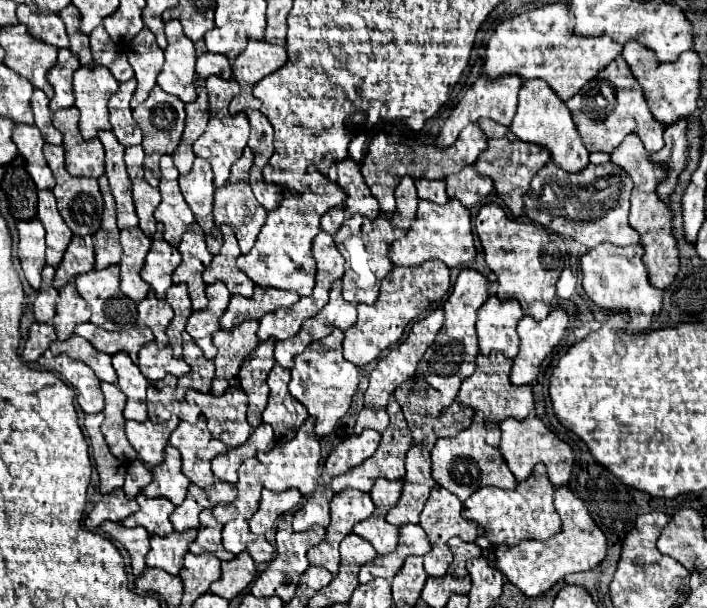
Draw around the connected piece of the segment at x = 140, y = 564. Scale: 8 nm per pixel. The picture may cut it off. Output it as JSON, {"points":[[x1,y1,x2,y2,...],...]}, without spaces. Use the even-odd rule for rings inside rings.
{"points":[[105,521,101,525,101,529,111,535,113,539,117,539,129,553,131,553,131,569,133,569,133,575,141,575,145,571,145,555,149,551,149,533,141,527,125,527,121,523,113,523,113,521]]}

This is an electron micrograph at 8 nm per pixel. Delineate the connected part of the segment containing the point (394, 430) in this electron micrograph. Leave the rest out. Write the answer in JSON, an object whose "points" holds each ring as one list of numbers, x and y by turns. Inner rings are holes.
{"points":[[393,397,389,399,387,413,389,413,389,417,391,417,391,423,389,423,389,427,383,431,381,443,379,443,375,455,369,457,365,463,361,463,361,467,351,467,347,473,337,475,337,477,331,481,331,487,333,487,335,493,339,493,339,491,343,491,343,489,347,489,347,487,355,487,355,489,359,489,359,491,369,493,371,487,373,487,373,483,375,483,379,477,385,477,385,479,401,479,401,477,405,475,405,453,407,453,407,449,409,449,409,445,411,445,413,439,411,439,409,427,405,425,405,417,403,417,403,413,401,413,401,407,399,407,399,403,397,403]]}

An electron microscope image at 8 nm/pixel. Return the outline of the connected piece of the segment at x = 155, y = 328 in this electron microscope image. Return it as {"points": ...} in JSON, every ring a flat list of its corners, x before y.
{"points":[[149,293,147,299,137,303,137,325,145,325,153,331,157,345,167,345,165,327,173,319,173,309,167,305,167,301,157,299,153,293]]}

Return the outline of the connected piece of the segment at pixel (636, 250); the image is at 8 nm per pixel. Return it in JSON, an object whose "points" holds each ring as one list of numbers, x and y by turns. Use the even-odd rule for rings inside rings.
{"points":[[597,245,597,249,589,249,581,257,583,271,583,287,593,303,603,309,619,309,629,313,629,331,645,331,649,329,649,319,661,311,663,289,657,289,649,283,649,273,643,263,643,249,639,245,627,245,625,249,617,245]]}

